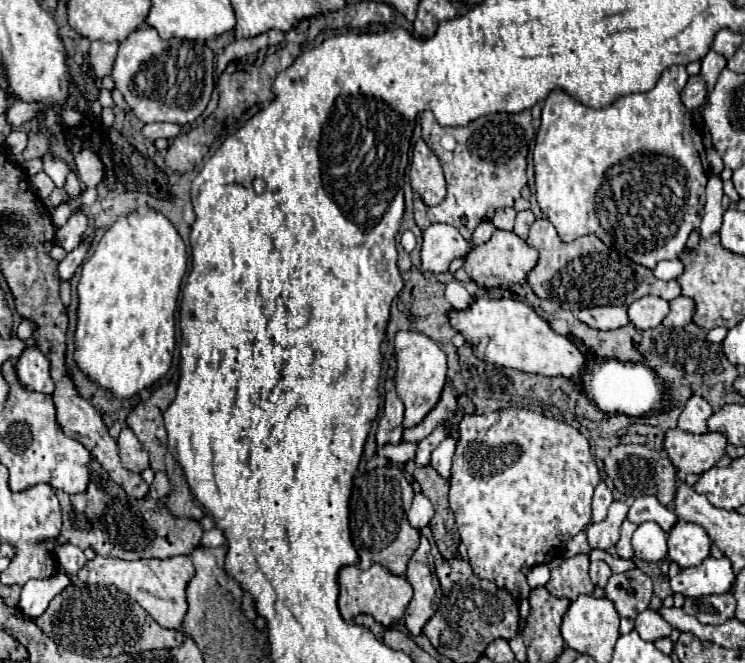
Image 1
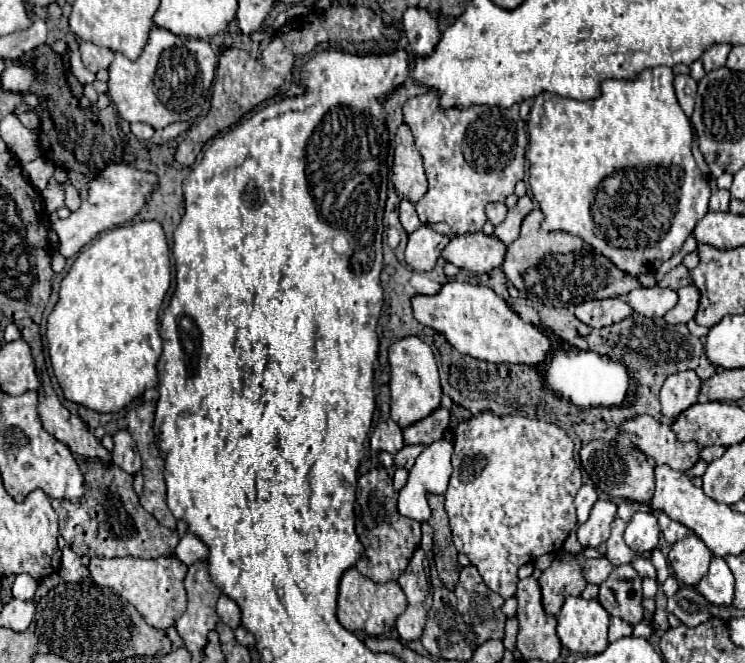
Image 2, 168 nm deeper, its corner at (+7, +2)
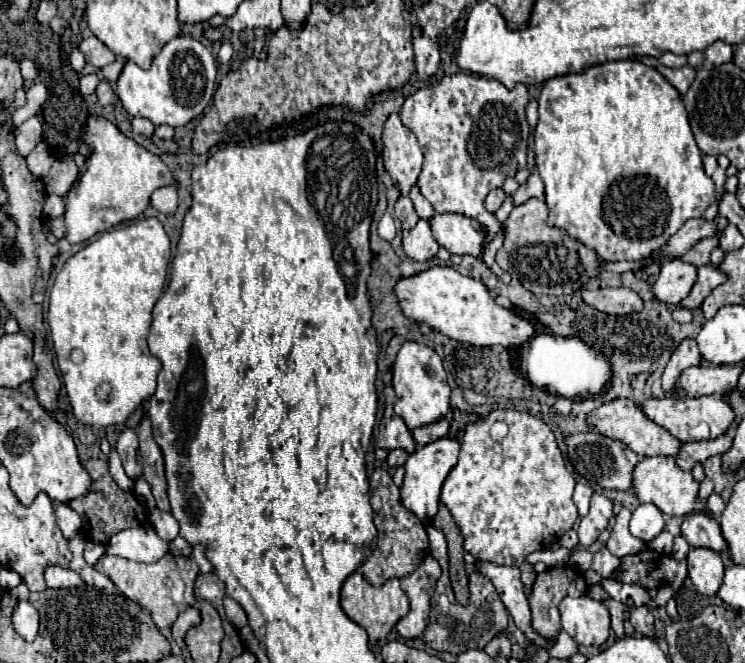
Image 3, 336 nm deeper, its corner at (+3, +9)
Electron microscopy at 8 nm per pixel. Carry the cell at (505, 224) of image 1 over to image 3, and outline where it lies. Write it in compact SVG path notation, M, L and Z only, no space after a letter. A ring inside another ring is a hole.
M495 188L495 190L491 190L491 192L487 194L487 198L485 198L485 208L487 208L489 212L495 212L495 210L499 210L499 206L503 204L503 200L505 200L505 192L503 192L501 188Z

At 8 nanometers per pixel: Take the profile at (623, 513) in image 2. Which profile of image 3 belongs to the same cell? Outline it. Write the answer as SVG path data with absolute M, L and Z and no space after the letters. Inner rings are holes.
M711 514L685 516L681 532L693 548L709 548L713 552L725 552L729 548L719 530L719 522Z

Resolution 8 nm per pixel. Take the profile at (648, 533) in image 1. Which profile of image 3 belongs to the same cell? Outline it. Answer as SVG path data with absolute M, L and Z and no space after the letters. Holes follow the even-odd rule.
M641 504L631 516L629 530L631 530L633 536L637 536L637 538L641 538L645 542L653 540L663 530L661 510L655 504Z

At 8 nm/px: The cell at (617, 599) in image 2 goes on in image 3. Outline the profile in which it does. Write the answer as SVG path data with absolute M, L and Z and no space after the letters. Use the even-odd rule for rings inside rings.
M645 606L631 608L629 622L633 624L635 634L647 636L647 638L655 638L655 620L653 620L653 614Z

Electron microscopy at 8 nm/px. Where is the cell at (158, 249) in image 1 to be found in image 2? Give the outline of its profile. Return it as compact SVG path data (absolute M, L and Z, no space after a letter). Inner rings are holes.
M139 221L113 227L81 249L67 277L61 281L59 303L47 321L49 357L65 399L101 413L113 413L131 403L145 389L157 385L157 363L163 353L159 309L171 285L171 257L161 223Z

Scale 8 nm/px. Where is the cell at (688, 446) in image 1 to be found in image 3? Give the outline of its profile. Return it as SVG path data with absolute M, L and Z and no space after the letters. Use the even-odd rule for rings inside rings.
M615 398L615 400L605 402L603 406L599 406L597 410L593 410L587 416L587 422L589 422L591 430L595 428L599 434L623 442L639 458L645 458L645 456L675 456L679 452L679 446L681 446L681 442L677 438L673 438L667 430L657 426L653 420L649 420L641 412L641 408L627 398Z

